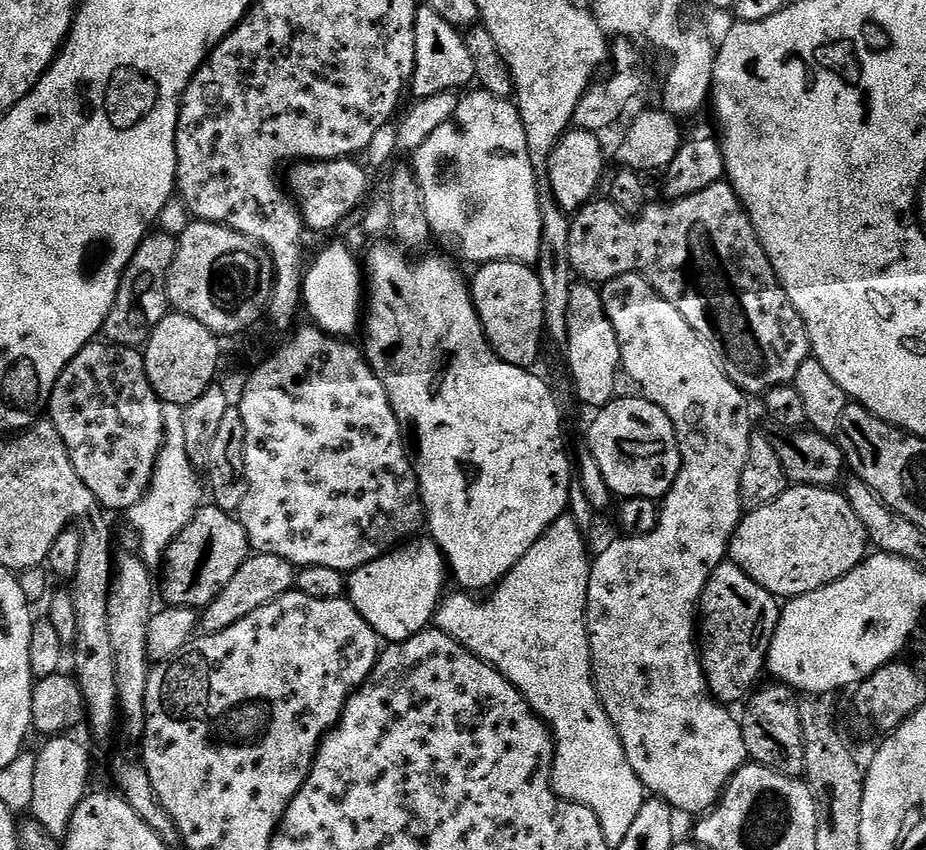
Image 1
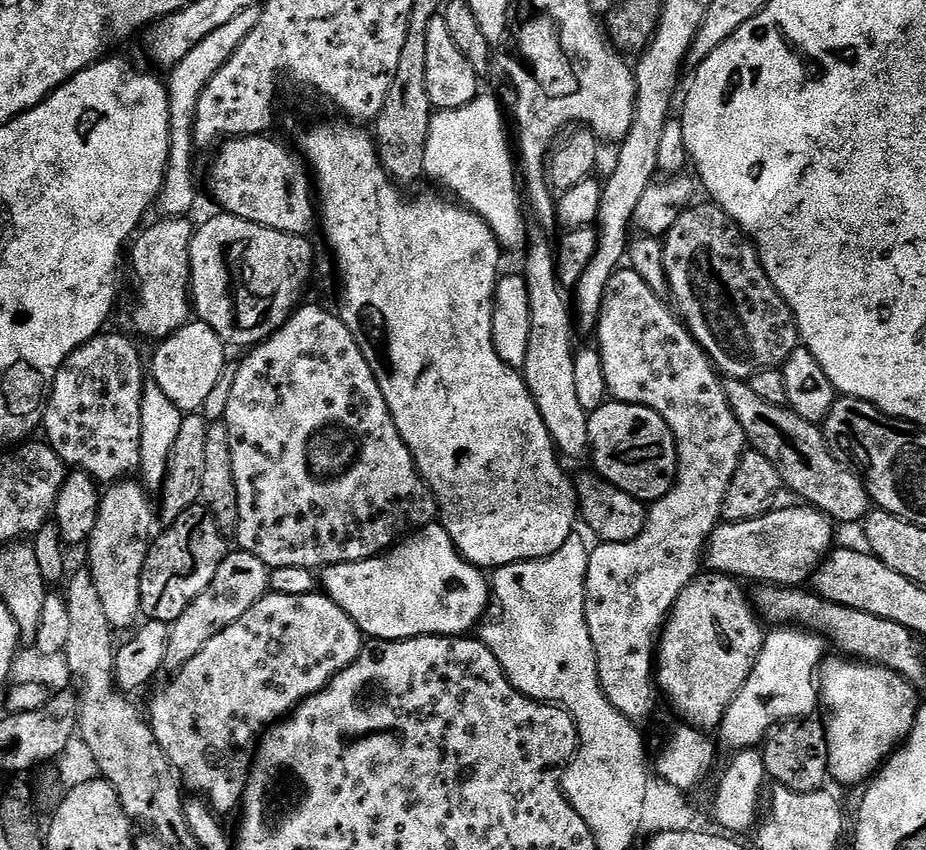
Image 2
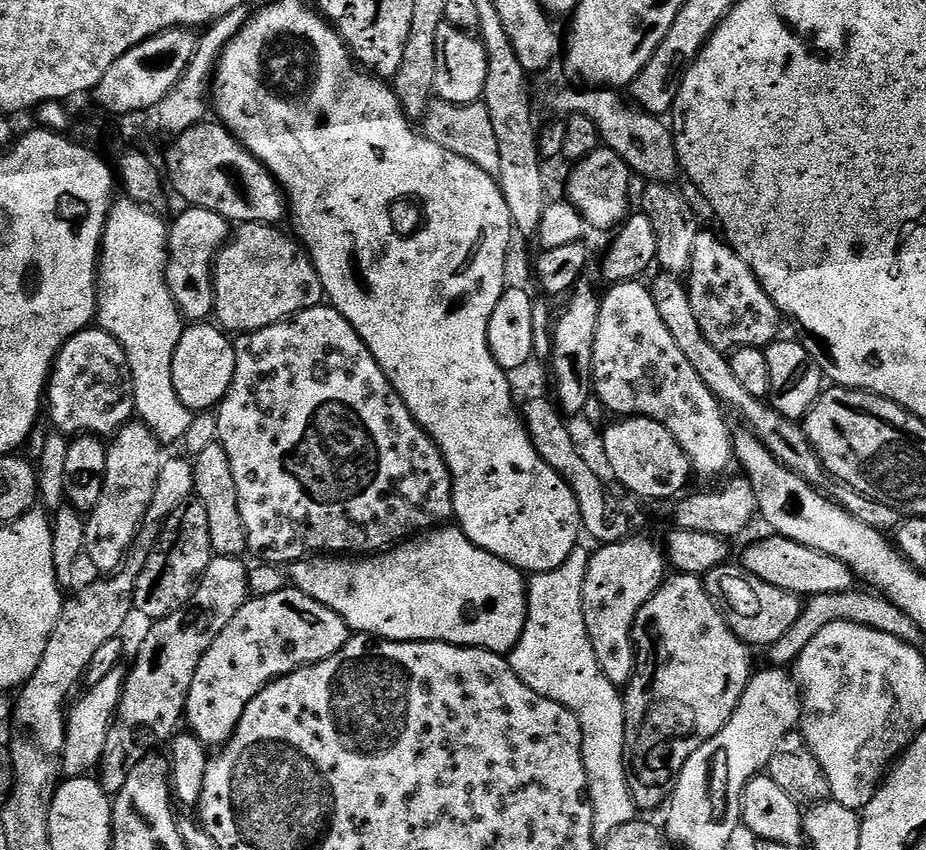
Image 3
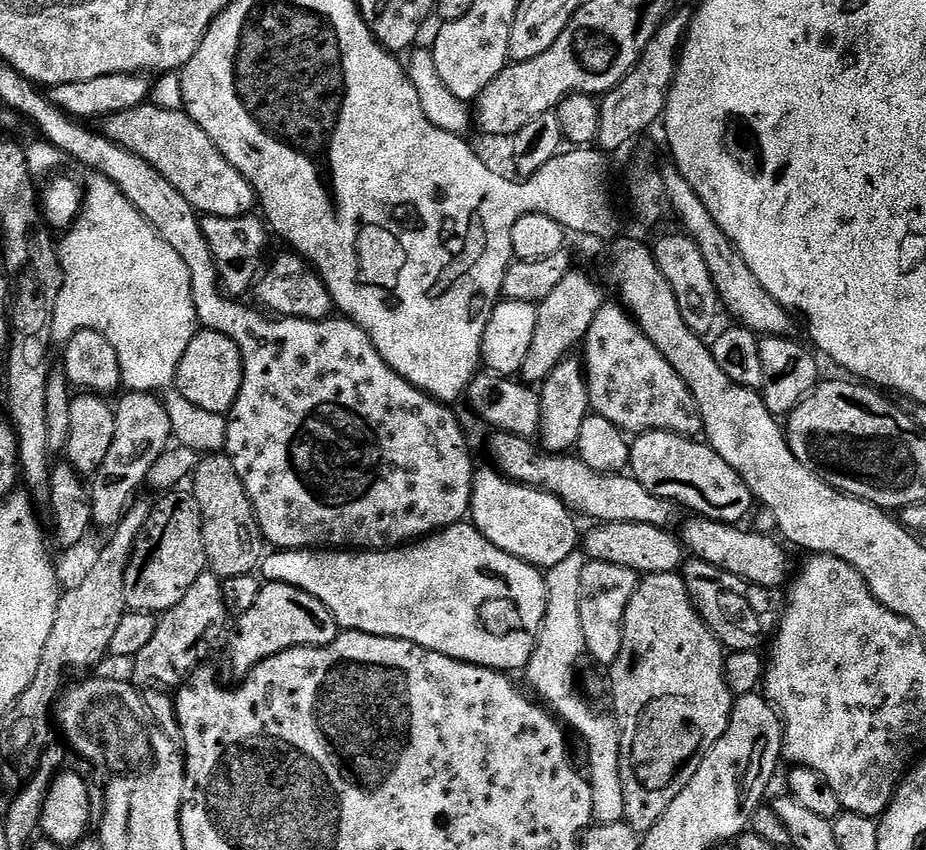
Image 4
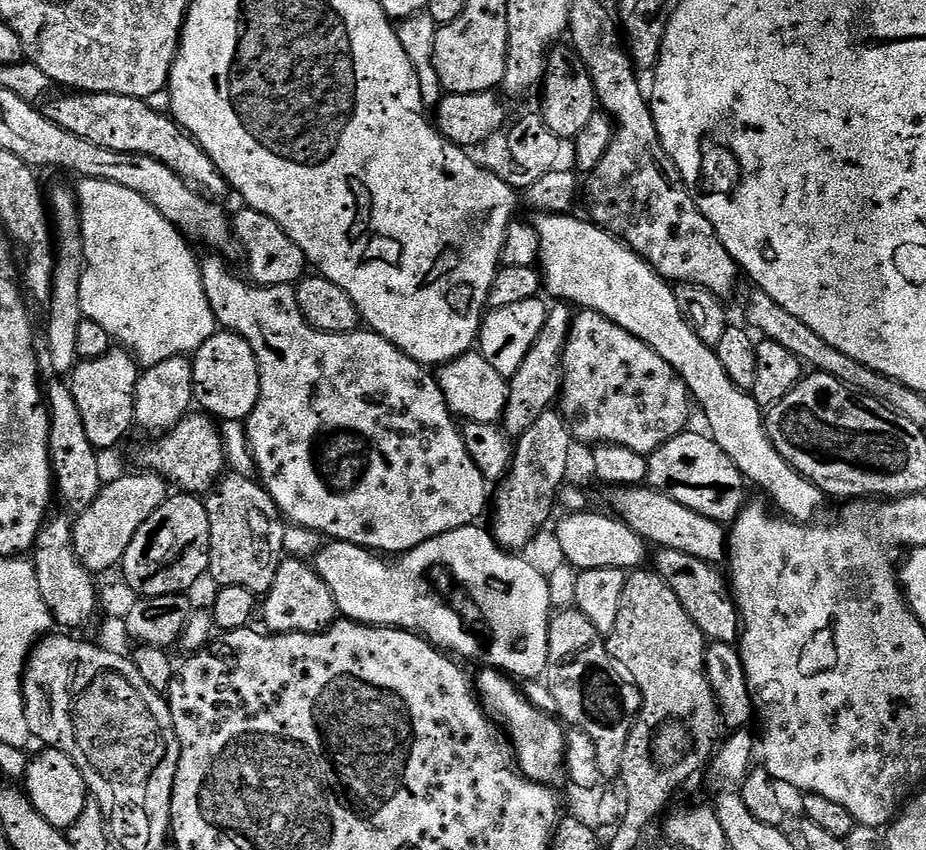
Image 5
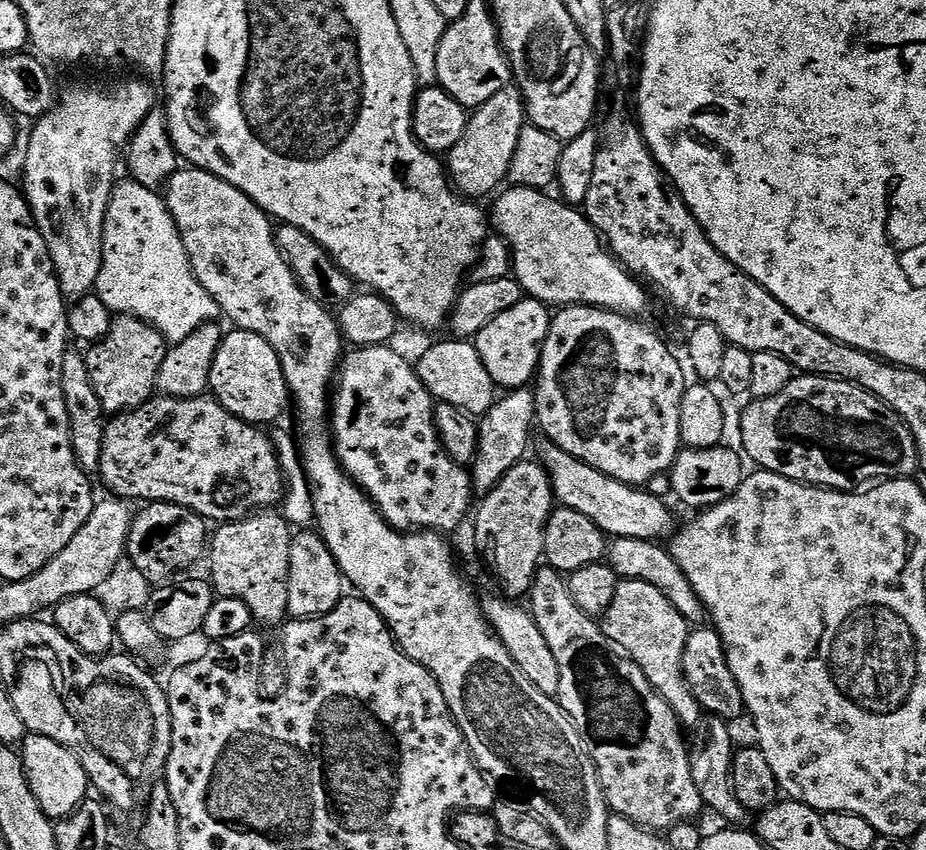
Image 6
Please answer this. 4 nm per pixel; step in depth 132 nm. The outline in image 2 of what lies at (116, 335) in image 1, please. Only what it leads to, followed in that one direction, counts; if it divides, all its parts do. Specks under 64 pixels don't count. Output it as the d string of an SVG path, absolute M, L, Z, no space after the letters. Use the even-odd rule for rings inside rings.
M188 218L158 220L153 228L145 227L131 245L132 268L136 271L136 284L140 287L136 292L140 301L136 304L132 324L142 335L149 336L152 342L173 336L183 324L189 323L194 312L194 305L190 299L192 278L190 246L194 235L194 224L191 224L191 219Z

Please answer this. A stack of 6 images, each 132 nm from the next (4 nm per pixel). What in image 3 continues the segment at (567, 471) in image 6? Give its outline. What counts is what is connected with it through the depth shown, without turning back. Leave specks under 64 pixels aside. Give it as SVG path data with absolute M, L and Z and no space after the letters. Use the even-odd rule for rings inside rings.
M768 534L765 540L750 545L744 552L742 567L762 578L762 582L770 582L770 586L778 586L778 590L792 592L801 598L841 592L854 584L854 574L838 558L810 550L810 546L802 546L790 538L775 534Z

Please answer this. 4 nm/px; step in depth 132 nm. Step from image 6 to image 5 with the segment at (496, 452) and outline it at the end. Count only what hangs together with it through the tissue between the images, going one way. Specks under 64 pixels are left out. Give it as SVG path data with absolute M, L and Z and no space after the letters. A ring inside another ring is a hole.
M553 303L548 309L546 322L542 322L542 331L538 333L538 338L534 338L534 346L530 346L530 354L522 358L522 366L518 366L516 373L508 380L508 405L502 417L502 428L509 437L518 438L523 432L530 430L530 426L534 426L534 422L538 422L538 418L542 418L542 414L557 403L562 392L564 347L568 344L568 332L572 329L573 315L573 309L567 303Z

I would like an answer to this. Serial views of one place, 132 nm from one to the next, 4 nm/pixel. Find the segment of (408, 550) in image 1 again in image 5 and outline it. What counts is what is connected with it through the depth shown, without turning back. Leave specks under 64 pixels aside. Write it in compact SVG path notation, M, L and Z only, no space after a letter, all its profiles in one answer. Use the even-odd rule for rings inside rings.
M479 523L467 524L438 538L430 538L422 542L422 546L397 555L393 564L388 561L391 559L381 558L356 544L328 542L314 559L314 567L330 594L334 594L341 617L355 620L357 624L370 624L373 628L403 628L452 654L475 650L477 624L484 631L484 648L493 669L524 680L543 677L548 670L548 622L554 615L547 575L540 573L530 561L523 560L520 557L523 555L501 548L489 529L480 527Z

